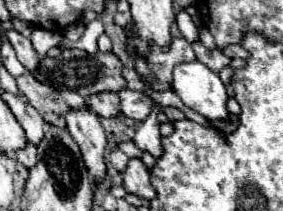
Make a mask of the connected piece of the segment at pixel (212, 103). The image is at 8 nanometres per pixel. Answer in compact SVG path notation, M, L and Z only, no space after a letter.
M200 61L174 67L174 93L182 103L210 121L228 121L228 95L220 77Z

